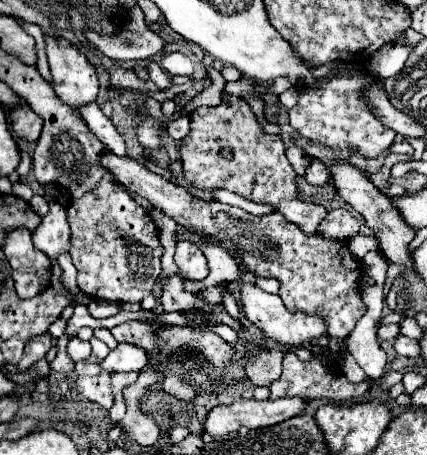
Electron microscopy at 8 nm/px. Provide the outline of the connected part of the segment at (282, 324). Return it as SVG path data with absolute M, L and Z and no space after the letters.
M243 284L243 288L241 288L241 304L243 304L245 316L263 332L265 338L273 340L275 344L289 346L289 348L299 348L303 344L311 344L315 338L327 336L325 322L321 322L319 316L305 314L301 310L289 312L279 296L267 294L267 292L259 290L255 284Z

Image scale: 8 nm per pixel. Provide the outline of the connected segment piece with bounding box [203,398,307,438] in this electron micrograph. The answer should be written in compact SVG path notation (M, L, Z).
M281 398L281 400L237 400L229 406L215 406L209 410L203 428L209 436L219 438L239 430L239 426L249 429L275 426L283 420L297 416L305 408L305 400Z

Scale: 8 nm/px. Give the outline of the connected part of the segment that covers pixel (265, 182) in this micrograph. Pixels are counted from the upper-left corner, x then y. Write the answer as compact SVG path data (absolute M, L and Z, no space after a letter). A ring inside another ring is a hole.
M225 96L219 106L201 106L191 114L191 130L185 142L181 142L179 156L183 162L183 178L189 186L199 190L225 188L255 204L269 204L307 234L313 234L329 212L325 206L305 202L297 196L297 174L285 158L281 136L265 134L249 104L237 96ZM225 148L231 150L231 158L221 154Z

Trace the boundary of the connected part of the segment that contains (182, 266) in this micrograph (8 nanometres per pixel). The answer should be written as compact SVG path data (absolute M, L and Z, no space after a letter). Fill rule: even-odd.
M181 240L177 244L175 264L177 264L179 272L185 274L189 280L203 280L209 274L207 260L205 260L203 252L195 244L191 244L187 240Z

